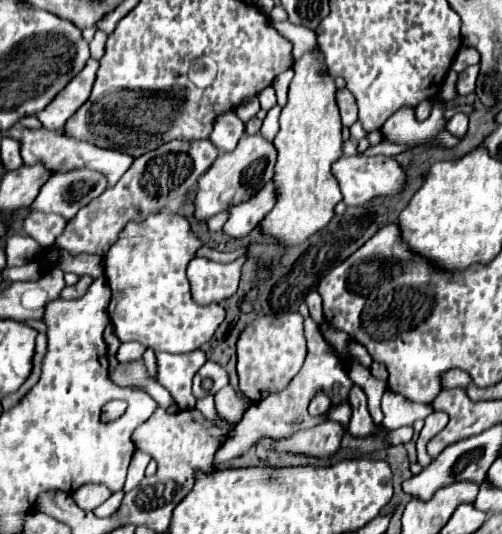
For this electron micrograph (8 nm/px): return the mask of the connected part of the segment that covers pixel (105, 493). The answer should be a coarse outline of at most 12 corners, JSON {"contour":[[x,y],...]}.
{"contour":[[82,485],[72,493],[78,507],[92,511],[112,491],[102,485]]}

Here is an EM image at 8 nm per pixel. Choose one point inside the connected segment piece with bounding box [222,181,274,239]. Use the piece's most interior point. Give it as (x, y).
(245, 217)

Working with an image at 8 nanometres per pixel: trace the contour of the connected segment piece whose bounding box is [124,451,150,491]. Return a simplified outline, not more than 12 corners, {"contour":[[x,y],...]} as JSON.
{"contour":[[134,453],[128,467],[124,491],[144,479],[150,455]]}

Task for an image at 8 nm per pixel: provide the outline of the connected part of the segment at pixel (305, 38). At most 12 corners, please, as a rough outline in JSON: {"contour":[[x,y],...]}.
{"contour":[[290,21],[272,25],[292,43],[298,61],[304,53],[320,51],[316,33]]}

